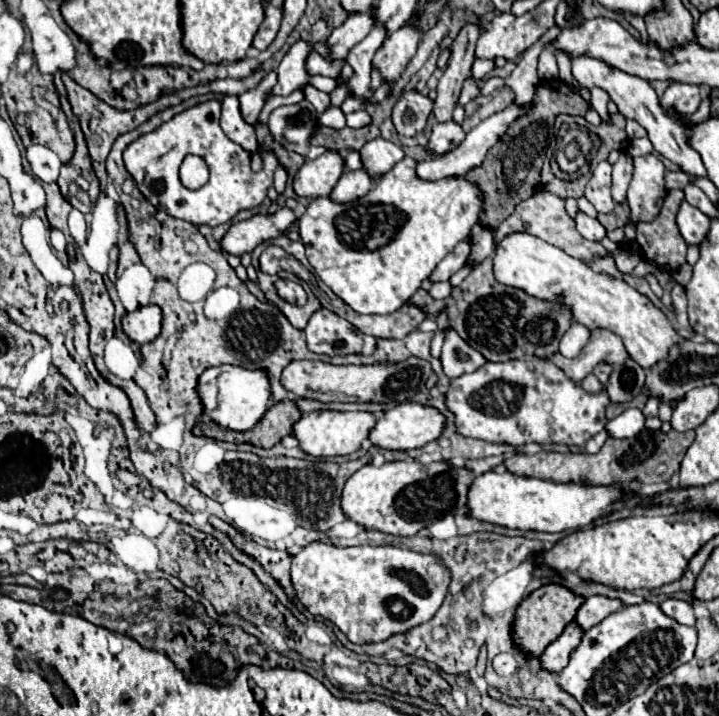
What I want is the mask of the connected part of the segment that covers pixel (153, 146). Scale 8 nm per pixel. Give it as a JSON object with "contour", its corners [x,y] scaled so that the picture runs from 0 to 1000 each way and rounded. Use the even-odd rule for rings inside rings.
{"contour":[[[302,138],[285,141],[243,161],[221,180],[196,189],[177,205],[177,214],[171,214],[171,222],[177,222],[177,239],[188,250],[191,264],[202,272],[202,278],[232,300],[268,314],[302,317],[316,311],[335,292],[352,292],[363,286],[371,275],[371,264],[380,258],[380,239],[385,236],[382,216],[366,214],[366,239],[349,244],[349,214],[316,194],[305,177],[305,161],[307,144]],[[260,214],[282,219],[293,239],[291,253],[274,267],[263,267],[249,253],[249,230]]]}

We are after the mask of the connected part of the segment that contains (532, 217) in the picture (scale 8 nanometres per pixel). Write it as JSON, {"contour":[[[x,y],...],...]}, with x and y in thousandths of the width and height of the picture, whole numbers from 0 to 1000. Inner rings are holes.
{"contour":[[[747,267],[739,278],[725,281],[725,284],[716,289],[713,300],[708,300],[708,303],[691,317],[691,331],[688,331],[688,337],[697,337],[702,328],[716,325],[716,323],[739,325],[739,328],[744,328],[744,331],[750,331],[750,334],[755,334],[755,337],[761,337],[761,339],[783,348],[786,353],[808,362],[808,365],[825,365],[828,359],[844,356],[836,339],[830,339],[830,337],[816,337],[816,334],[811,334],[811,331],[805,328],[805,323],[800,320],[797,306],[794,306],[794,303],[789,300],[789,295],[786,295],[786,284],[783,284],[777,275],[764,272],[764,270],[755,270],[755,267]]]}

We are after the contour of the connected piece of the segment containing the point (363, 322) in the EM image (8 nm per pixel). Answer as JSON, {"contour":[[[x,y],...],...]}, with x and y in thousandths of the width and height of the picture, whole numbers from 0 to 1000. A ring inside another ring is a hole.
{"contour":[[[446,412],[446,426],[469,437],[471,443],[483,446],[502,465],[535,473],[561,473],[566,465],[580,459],[583,451],[591,446],[591,437],[572,426],[558,429],[558,434],[549,434],[547,440],[502,440],[491,434],[480,420],[474,418],[460,420],[455,412]]]}

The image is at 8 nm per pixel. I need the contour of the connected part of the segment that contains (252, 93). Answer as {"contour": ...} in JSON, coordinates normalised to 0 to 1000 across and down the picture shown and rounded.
{"contour":[[[377,99],[355,124],[346,124],[344,130],[338,130],[332,135],[332,152],[335,152],[335,163],[346,172],[346,175],[355,175],[363,152],[366,152],[366,144],[371,141],[371,135],[377,133],[377,124],[380,119],[385,116],[385,105],[382,99]]]}

